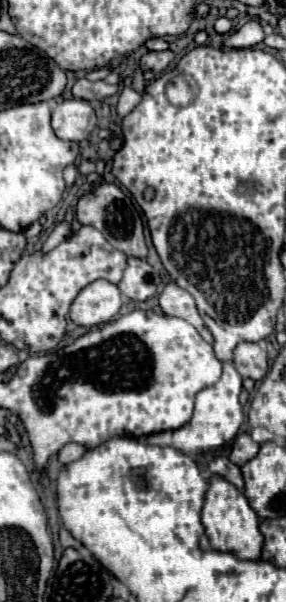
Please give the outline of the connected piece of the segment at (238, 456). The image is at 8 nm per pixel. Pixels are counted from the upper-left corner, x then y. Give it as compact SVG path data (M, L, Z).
M242 433L234 441L234 447L232 447L232 453L230 453L230 461L234 465L242 467L246 461L250 461L258 453L258 449L260 449L260 445L254 443L248 433Z

